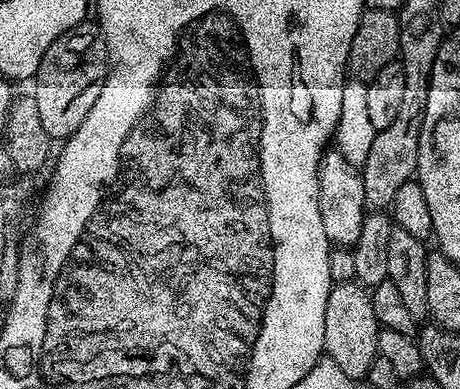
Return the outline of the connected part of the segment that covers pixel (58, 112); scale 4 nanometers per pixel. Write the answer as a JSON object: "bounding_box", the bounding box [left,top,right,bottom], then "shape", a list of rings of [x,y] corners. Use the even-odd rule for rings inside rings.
{"bounding_box":[33,24,107,139],"shape":[[[79,24],[61,34],[45,51],[33,78],[37,115],[41,115],[41,123],[52,139],[71,137],[77,127],[85,123],[89,111],[93,111],[93,103],[97,103],[97,95],[101,95],[103,81],[107,78],[107,48],[103,34],[94,24],[89,24]]]}

